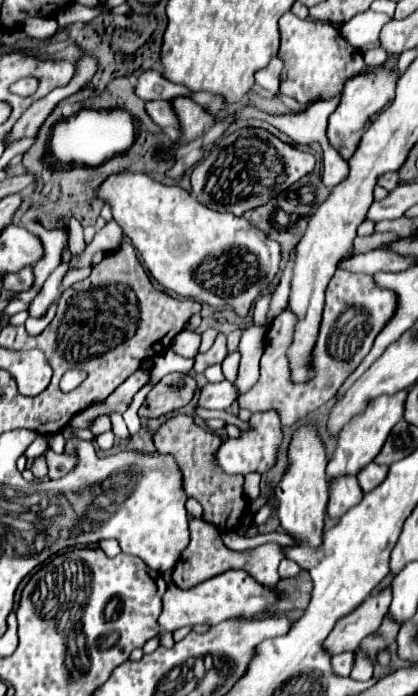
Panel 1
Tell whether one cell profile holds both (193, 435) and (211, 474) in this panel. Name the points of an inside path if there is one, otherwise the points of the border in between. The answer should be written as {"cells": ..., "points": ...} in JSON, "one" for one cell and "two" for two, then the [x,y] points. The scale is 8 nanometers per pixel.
{"cells":"one","points":[[199,437]]}

